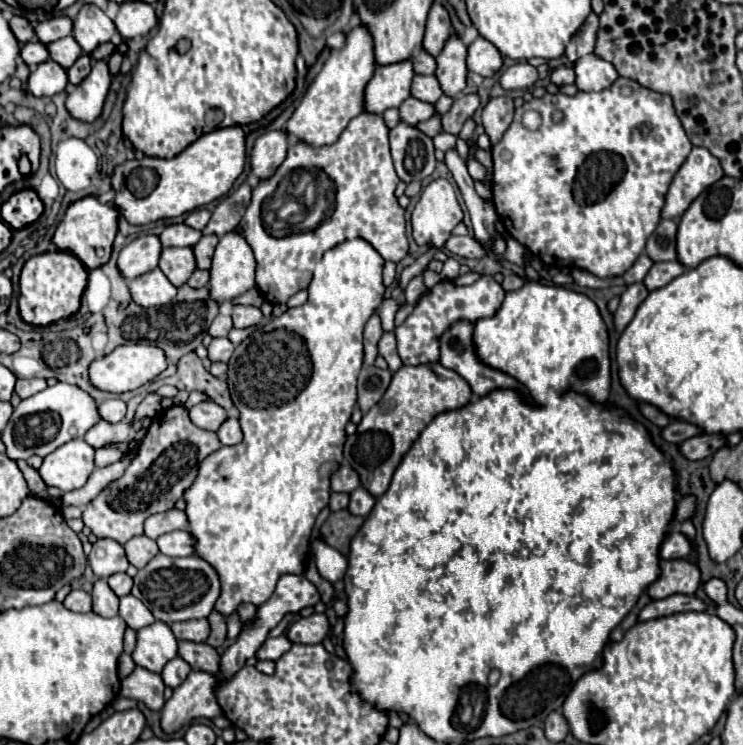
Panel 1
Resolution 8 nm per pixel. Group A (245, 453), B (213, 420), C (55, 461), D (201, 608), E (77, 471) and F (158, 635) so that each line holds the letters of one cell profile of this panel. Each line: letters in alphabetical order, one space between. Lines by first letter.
A
B
C E
D
F

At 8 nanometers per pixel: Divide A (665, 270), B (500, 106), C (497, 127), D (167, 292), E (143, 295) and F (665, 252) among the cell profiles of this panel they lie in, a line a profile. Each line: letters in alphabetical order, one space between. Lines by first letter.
A
B C
D E
F

